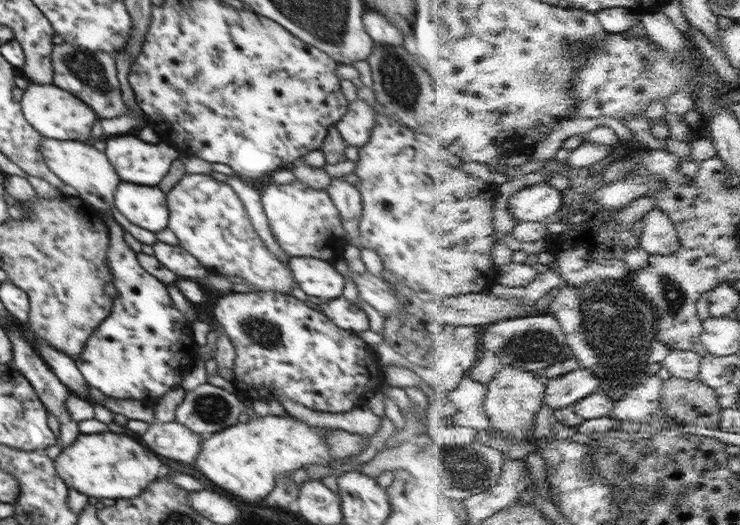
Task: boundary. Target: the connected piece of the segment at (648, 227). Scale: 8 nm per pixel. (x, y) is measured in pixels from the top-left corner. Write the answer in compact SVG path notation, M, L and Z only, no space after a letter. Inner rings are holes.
M652 209L644 218L641 247L650 254L676 254L683 246L678 227L662 209Z

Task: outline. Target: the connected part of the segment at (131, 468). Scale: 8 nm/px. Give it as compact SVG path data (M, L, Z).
M112 431L80 434L71 446L62 449L53 464L66 486L98 500L135 498L165 471L160 470L162 462L154 452L140 446L128 435L114 434Z

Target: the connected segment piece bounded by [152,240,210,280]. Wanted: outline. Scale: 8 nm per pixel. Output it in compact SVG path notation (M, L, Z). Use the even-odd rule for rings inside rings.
M157 240L152 244L152 248L154 249L154 256L168 270L178 274L180 278L198 280L210 272L208 268L200 264L197 258L194 258L177 243L165 243Z

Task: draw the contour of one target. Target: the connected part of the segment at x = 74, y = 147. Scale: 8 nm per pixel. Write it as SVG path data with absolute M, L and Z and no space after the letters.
M42 138L40 153L46 161L48 168L64 181L64 184L76 188L78 197L99 211L111 212L114 206L114 192L120 184L120 176L104 152L96 149L90 142L54 140L54 138Z

